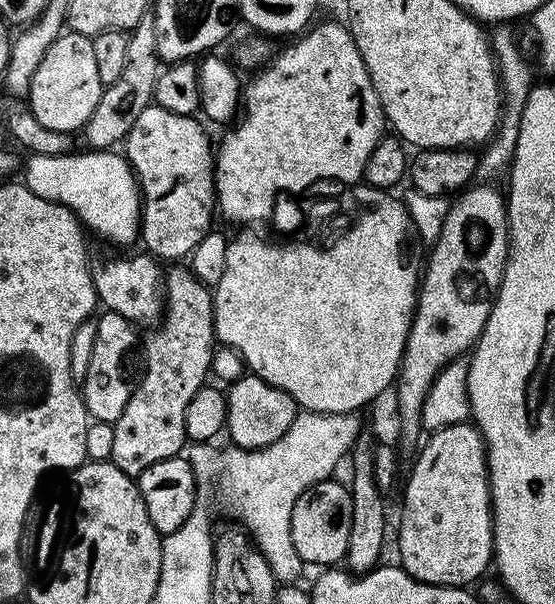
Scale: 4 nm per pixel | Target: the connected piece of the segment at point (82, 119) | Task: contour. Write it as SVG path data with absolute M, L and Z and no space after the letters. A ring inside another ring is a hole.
M67 30L54 42L52 49L48 49L44 61L40 61L28 92L28 109L40 125L53 131L78 133L85 128L92 113L96 113L104 88L96 70L93 44L91 36Z

